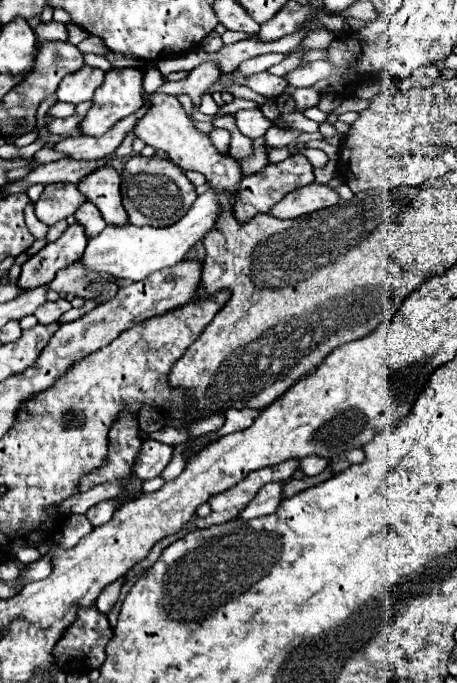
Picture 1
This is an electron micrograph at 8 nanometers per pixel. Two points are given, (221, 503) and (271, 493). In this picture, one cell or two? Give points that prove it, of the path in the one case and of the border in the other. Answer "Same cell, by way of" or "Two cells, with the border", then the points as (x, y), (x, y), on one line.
Two cells, with the border (237, 519), (241, 509), (244, 509), (252, 501), (252, 498), (256, 496), (260, 488), (269, 483), (285, 481)

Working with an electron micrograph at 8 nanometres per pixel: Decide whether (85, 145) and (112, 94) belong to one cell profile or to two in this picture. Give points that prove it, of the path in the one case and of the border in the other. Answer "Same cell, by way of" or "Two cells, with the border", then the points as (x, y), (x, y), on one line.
Two cells, with the border (81, 133), (90, 136), (101, 136), (116, 124), (118, 120), (123, 120), (140, 110), (147, 101)

